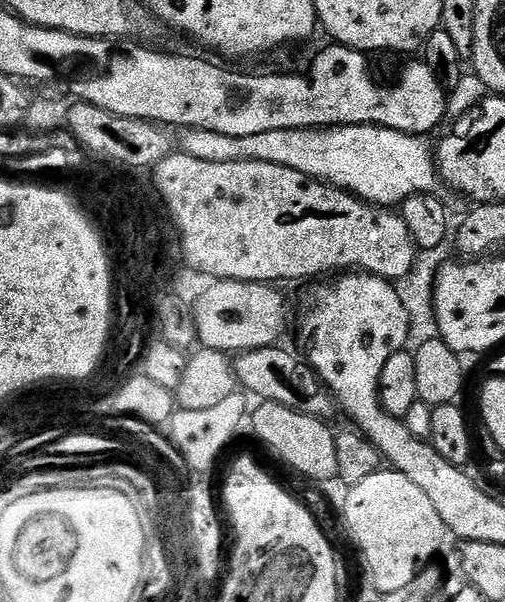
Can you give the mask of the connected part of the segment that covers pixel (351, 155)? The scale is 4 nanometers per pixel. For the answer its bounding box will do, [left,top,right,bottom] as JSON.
[179,126,439,208]

